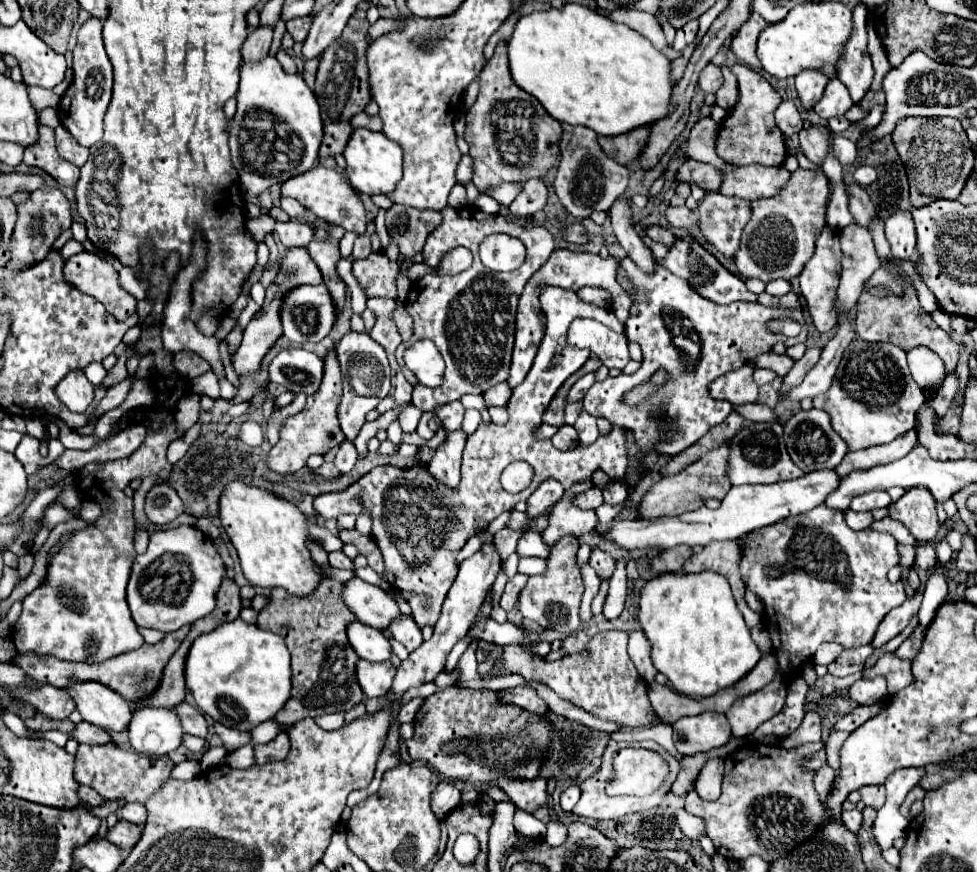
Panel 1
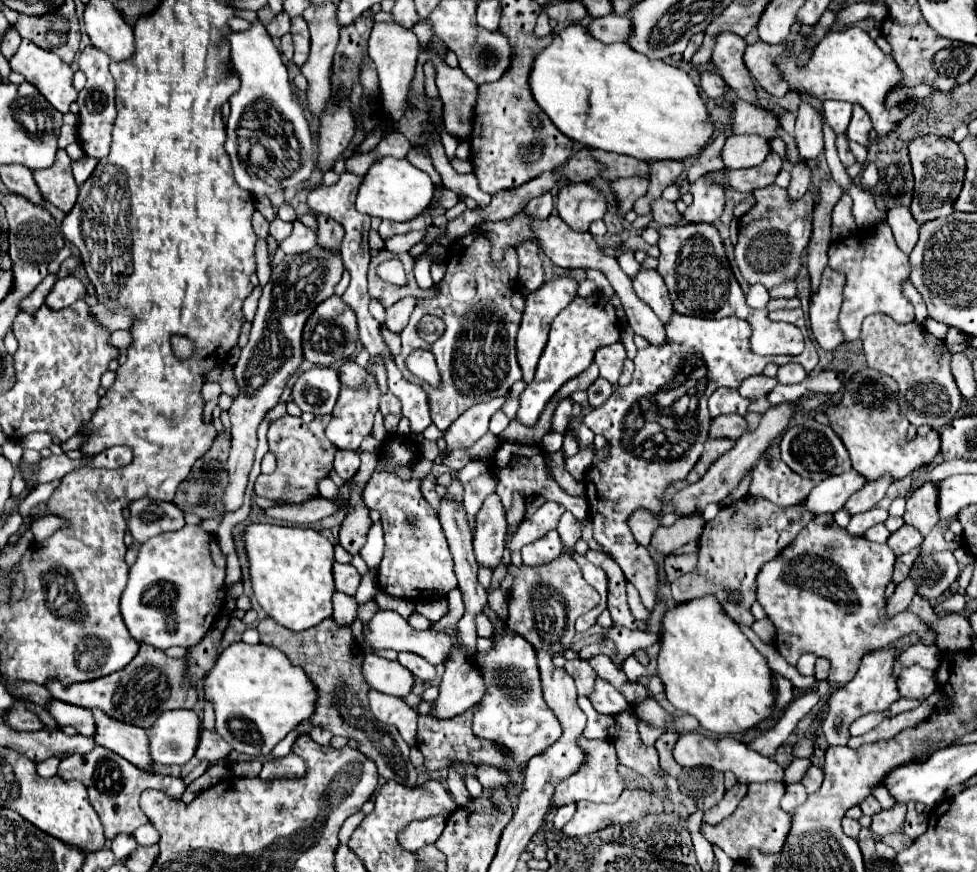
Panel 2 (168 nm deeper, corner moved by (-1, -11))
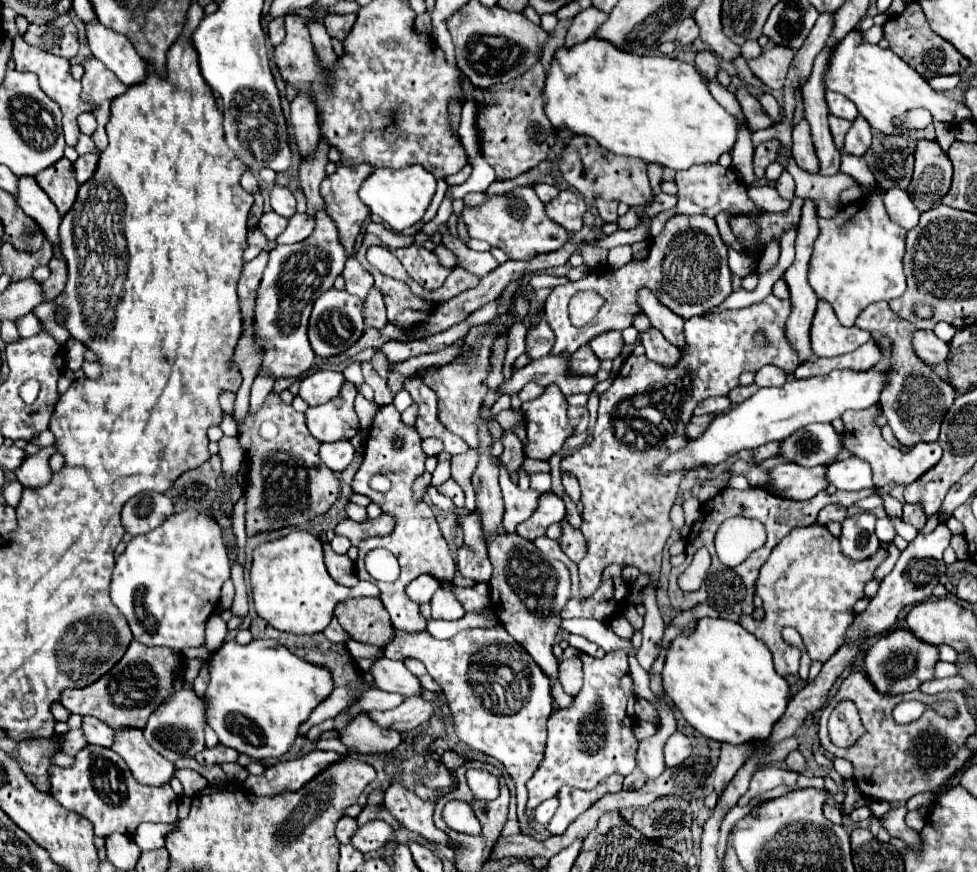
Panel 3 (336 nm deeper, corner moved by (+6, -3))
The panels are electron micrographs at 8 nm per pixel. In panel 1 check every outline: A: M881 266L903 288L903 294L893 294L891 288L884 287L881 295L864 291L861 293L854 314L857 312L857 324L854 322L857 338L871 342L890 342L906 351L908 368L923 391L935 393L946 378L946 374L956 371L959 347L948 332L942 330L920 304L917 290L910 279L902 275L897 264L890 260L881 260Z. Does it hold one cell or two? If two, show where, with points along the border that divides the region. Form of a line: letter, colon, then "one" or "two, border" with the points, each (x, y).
A: two, border (905, 350), (915, 345), (925, 345), (942, 359), (947, 373)

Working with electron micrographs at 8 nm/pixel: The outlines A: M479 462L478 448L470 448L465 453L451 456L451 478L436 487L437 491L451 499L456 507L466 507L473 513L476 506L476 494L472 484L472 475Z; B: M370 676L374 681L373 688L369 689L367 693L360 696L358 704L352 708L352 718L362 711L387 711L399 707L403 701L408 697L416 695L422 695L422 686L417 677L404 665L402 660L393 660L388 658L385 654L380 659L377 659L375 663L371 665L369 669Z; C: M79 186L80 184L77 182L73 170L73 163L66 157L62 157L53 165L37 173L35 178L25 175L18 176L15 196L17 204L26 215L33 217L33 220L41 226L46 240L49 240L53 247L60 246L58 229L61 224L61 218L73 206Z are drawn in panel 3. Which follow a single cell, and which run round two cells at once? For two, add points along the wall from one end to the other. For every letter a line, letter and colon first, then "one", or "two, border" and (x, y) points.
A: two, border (451, 478), (463, 491), (464, 505)
B: two, border (373, 687), (388, 692), (396, 692), (405, 698)
C: two, border (35, 178), (34, 180), (38, 186), (53, 203), (61, 216)

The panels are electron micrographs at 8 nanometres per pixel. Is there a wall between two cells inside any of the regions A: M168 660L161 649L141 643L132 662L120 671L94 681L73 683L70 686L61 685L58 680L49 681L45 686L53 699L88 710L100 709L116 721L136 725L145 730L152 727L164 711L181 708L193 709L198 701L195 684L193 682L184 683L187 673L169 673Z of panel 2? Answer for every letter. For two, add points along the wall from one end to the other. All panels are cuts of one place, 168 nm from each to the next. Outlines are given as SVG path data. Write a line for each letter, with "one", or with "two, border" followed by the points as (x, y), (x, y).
A: one

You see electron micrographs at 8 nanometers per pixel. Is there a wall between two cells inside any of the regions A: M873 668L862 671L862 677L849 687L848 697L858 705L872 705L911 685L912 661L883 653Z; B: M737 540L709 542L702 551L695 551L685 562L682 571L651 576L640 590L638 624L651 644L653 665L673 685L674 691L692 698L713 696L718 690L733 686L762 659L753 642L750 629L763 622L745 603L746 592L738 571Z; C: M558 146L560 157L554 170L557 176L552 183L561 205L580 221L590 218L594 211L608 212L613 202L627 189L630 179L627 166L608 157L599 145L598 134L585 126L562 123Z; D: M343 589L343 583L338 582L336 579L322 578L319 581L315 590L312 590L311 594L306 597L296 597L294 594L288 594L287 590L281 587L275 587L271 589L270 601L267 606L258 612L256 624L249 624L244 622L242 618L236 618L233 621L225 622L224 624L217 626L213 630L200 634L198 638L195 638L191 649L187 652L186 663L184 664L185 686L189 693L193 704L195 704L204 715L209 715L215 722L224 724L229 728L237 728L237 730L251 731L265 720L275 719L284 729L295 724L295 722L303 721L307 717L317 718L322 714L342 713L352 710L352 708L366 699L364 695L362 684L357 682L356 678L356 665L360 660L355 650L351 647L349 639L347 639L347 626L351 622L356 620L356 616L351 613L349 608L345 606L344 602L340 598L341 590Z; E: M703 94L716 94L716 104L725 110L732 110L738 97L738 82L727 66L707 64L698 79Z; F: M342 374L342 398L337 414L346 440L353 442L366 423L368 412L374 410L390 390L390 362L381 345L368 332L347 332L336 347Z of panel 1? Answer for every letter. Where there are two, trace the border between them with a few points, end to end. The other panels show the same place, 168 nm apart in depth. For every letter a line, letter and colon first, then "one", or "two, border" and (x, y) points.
A: two, border (862, 677), (871, 678), (880, 675), (885, 681), (888, 694)
B: two, border (682, 571), (696, 572), (709, 569), (720, 573), (728, 582), (738, 612), (749, 629)
C: one
D: two, border (255, 625), (278, 634), (289, 652), (290, 693), (274, 718)
E: two, border (720, 67), (723, 80), (716, 93)
F: one

